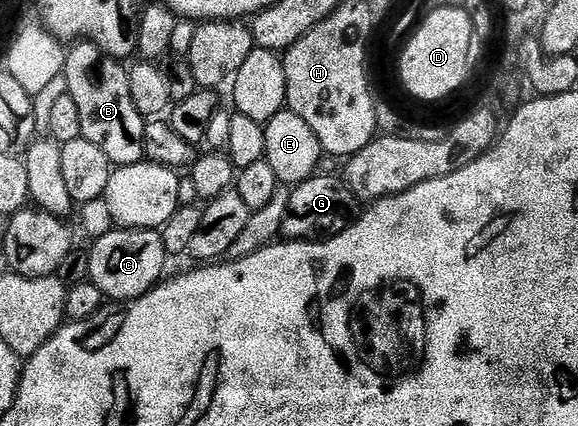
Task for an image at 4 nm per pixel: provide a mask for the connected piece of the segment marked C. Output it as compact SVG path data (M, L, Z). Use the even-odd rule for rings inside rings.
M139 226L121 229L125 230L112 228L95 239L93 247L87 250L87 274L106 299L114 298L121 302L117 304L128 304L135 298L143 297L162 281L166 273L164 270L167 255L165 241L156 229Z

